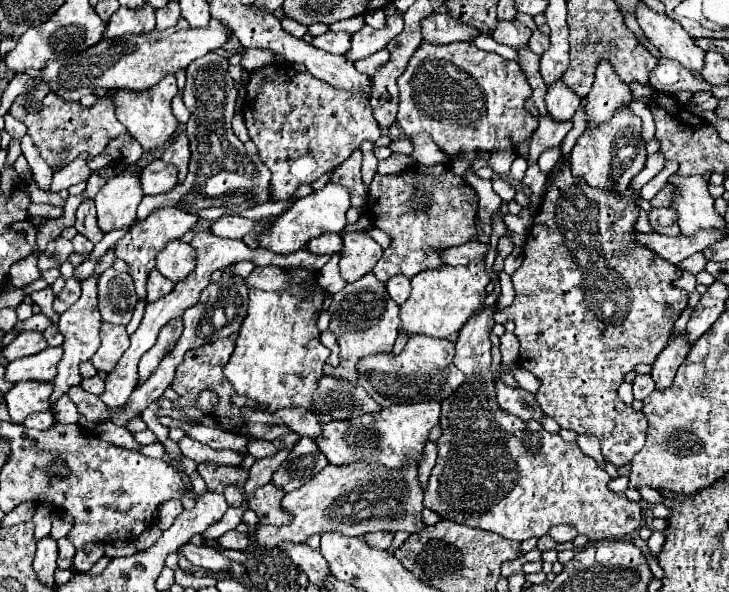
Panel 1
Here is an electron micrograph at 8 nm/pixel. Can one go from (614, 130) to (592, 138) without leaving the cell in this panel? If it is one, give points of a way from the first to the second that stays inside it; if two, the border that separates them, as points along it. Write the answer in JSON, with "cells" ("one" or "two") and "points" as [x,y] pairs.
{"cells":"one","points":[[605,138]]}

